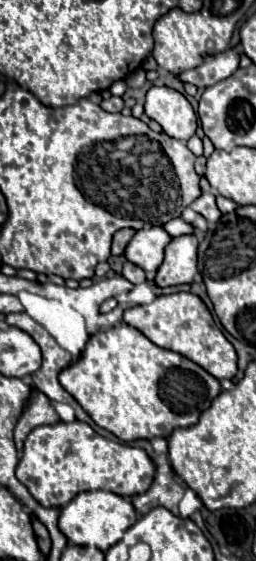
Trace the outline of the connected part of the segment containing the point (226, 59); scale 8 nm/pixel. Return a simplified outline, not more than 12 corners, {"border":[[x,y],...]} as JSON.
{"border":[[230,47],[204,55],[200,67],[176,75],[182,83],[210,87],[228,79],[240,65]]}

